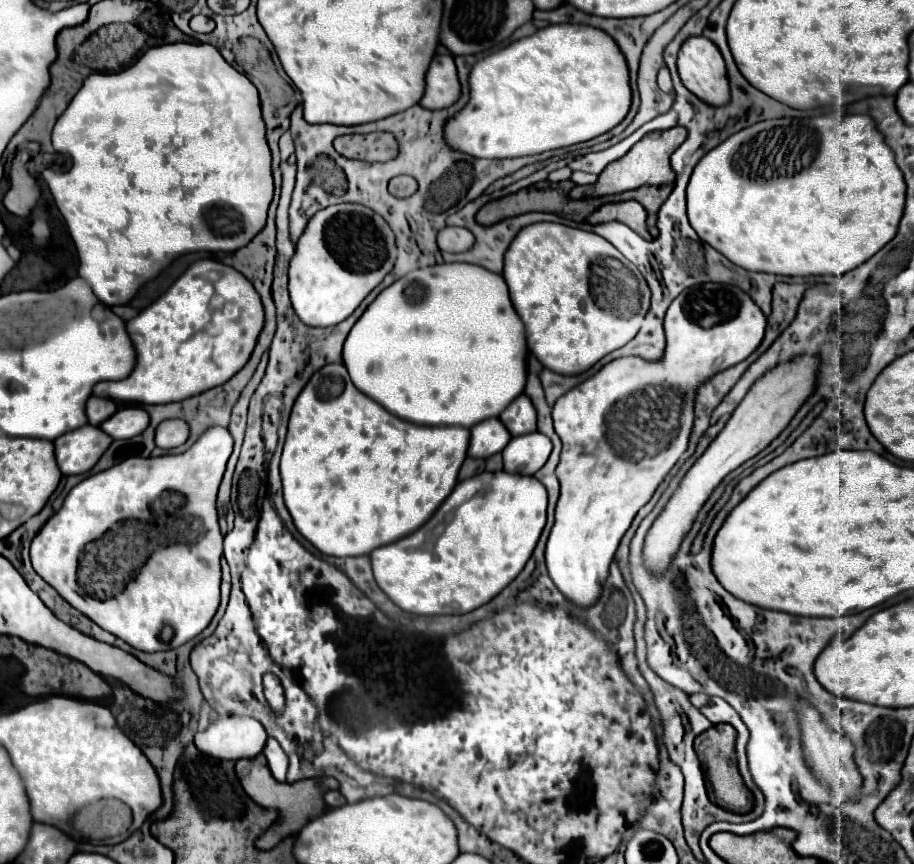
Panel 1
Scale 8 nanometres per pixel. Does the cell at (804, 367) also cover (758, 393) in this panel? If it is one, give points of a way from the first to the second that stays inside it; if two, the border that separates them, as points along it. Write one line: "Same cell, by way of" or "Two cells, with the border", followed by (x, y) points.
Same cell, by way of (781, 385)

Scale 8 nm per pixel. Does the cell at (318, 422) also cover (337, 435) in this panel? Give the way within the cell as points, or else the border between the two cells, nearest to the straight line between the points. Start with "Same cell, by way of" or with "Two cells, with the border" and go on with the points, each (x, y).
Same cell, by way of (328, 432)

